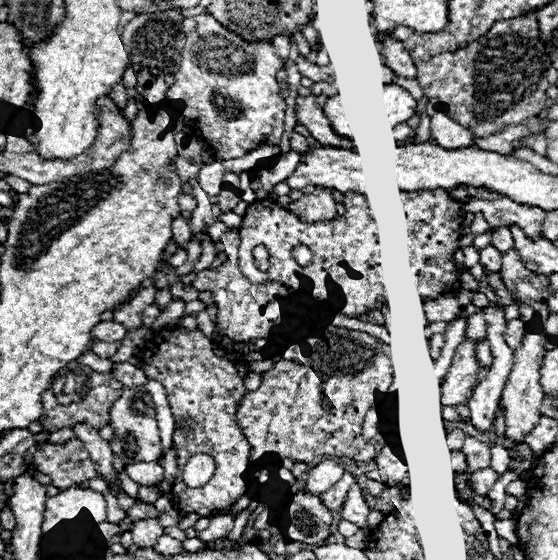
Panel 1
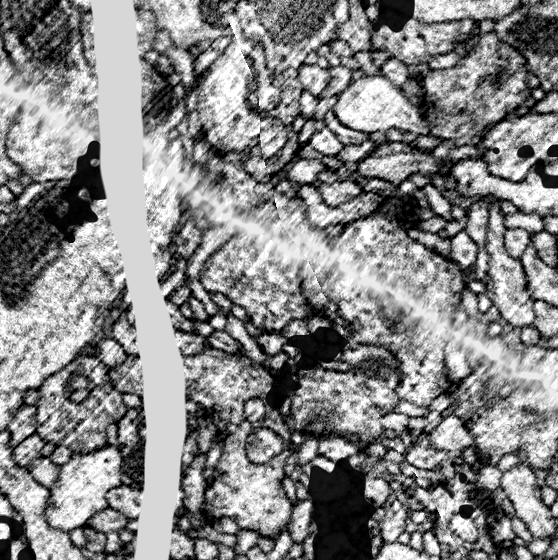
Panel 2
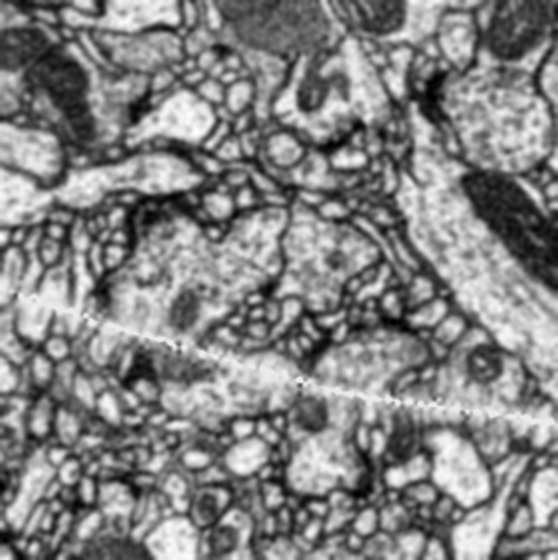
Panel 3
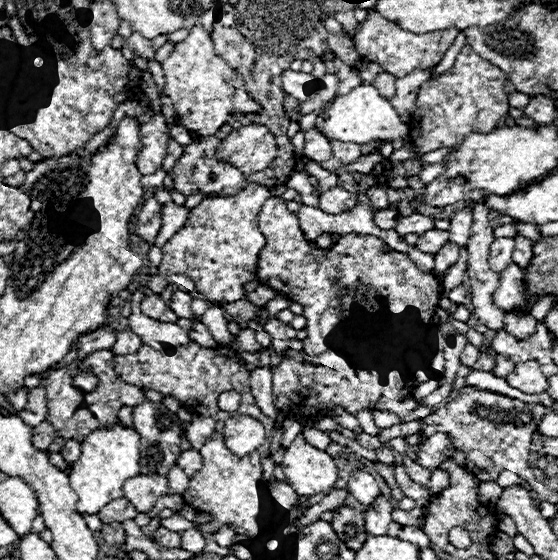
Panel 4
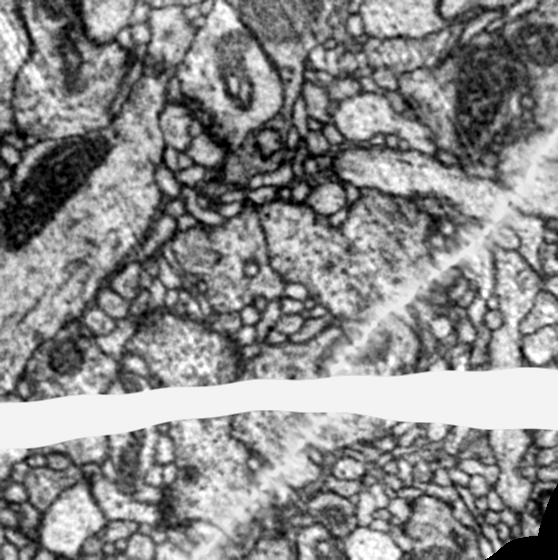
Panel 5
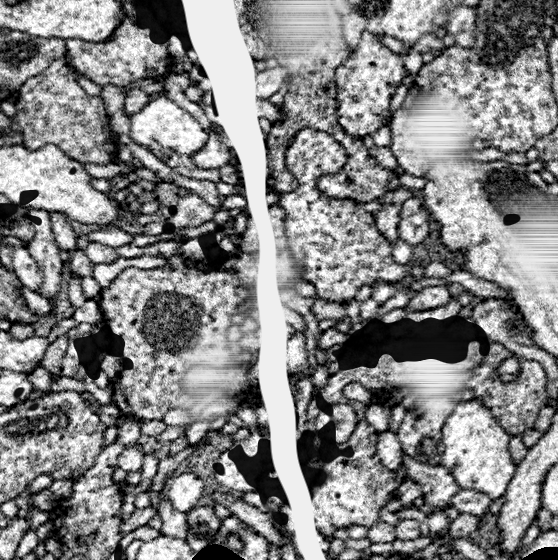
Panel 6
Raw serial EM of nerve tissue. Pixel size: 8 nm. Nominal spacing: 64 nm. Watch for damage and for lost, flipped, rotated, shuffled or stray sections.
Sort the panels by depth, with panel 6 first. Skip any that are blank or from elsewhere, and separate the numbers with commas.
6, 4, 2, 3, 5, 1

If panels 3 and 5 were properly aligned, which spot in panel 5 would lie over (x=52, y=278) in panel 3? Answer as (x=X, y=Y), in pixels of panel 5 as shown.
(x=510, y=262)

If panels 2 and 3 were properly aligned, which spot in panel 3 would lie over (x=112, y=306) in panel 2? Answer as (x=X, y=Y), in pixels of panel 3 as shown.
(x=444, y=283)

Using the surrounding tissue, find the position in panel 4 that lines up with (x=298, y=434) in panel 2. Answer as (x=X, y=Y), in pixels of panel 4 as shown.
(x=277, y=424)

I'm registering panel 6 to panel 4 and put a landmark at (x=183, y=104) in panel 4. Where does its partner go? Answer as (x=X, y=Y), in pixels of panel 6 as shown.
(x=376, y=106)

